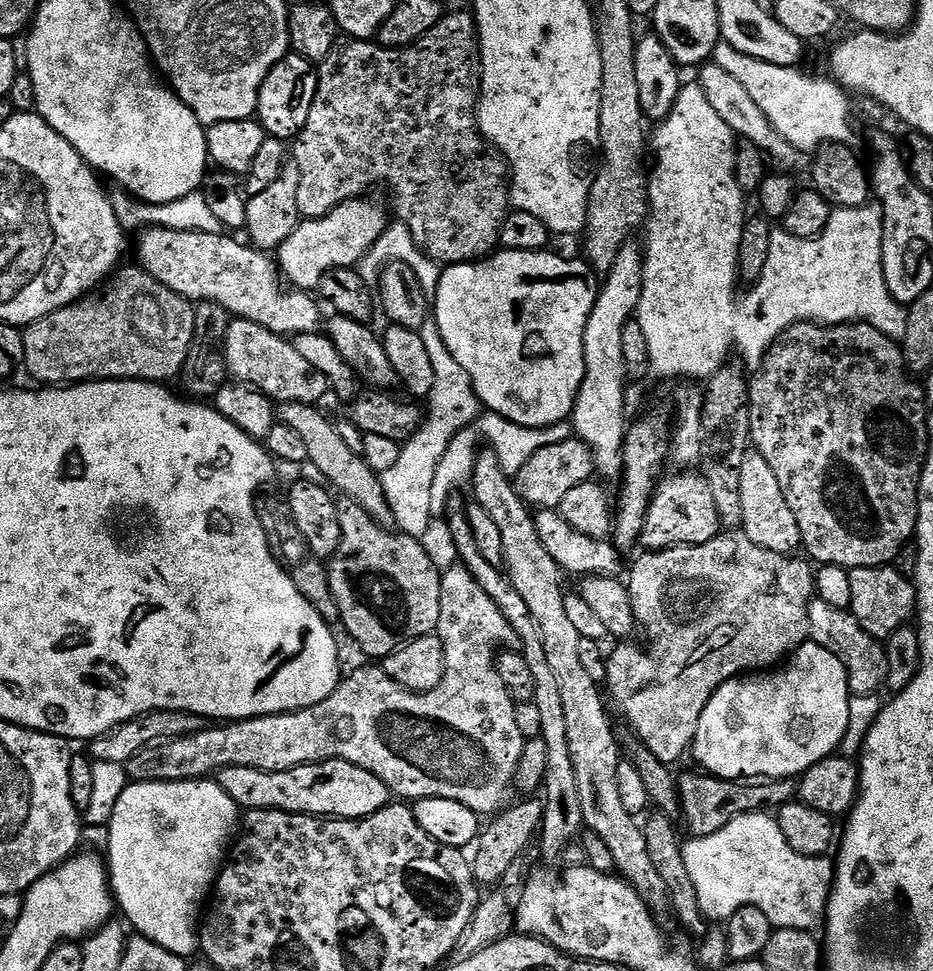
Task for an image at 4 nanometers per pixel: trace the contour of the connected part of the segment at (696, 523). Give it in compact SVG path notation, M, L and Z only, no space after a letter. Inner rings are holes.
M707 475L684 476L681 480L661 479L656 485L656 493L650 502L650 510L646 514L646 526L642 526L639 547L650 552L661 552L678 544L705 544L721 535L718 506L714 506L712 485Z

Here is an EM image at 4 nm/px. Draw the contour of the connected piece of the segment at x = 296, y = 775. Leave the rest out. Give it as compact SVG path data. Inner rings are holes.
M327 760L321 764L298 766L294 770L263 772L246 766L221 768L215 773L216 785L236 803L241 810L268 808L271 812L302 812L306 816L361 820L390 803L388 787L368 770L350 762Z

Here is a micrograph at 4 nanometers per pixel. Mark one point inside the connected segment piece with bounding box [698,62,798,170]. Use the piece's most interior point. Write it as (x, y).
(731, 99)

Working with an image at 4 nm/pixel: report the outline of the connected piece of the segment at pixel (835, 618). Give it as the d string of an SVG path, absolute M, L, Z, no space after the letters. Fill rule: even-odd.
M819 598L813 599L808 606L808 635L811 643L830 650L846 666L848 675L848 690L853 697L872 696L879 688L885 687L888 679L888 663L884 653L884 644L876 640L852 616L847 608L835 608L822 602Z

